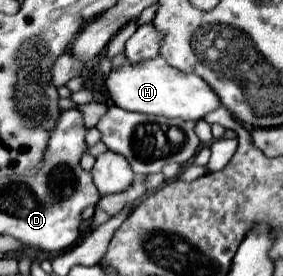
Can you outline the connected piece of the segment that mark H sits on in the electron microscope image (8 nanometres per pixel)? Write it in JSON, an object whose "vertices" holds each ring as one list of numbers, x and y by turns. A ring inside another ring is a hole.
{"vertices":[[162,57,142,63,126,63,120,69,112,69,112,73,106,77,106,93,114,105,126,111,180,117,192,121,202,119,206,113,220,105,216,93,196,73,176,71]]}

